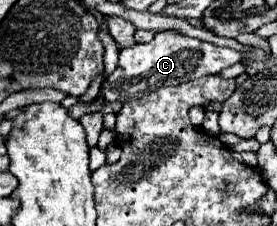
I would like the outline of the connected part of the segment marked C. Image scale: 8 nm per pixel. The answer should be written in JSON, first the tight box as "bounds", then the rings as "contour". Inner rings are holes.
{"bounds":[99,30,241,102],"contour":[[[175,30],[157,32],[149,44],[135,44],[119,52],[119,68],[101,84],[99,98],[105,102],[127,102],[129,98],[141,98],[141,94],[149,94],[149,90],[157,90],[161,86],[177,86],[201,76],[219,74],[223,68],[233,66],[239,60],[241,54],[231,48],[193,40]]]}

